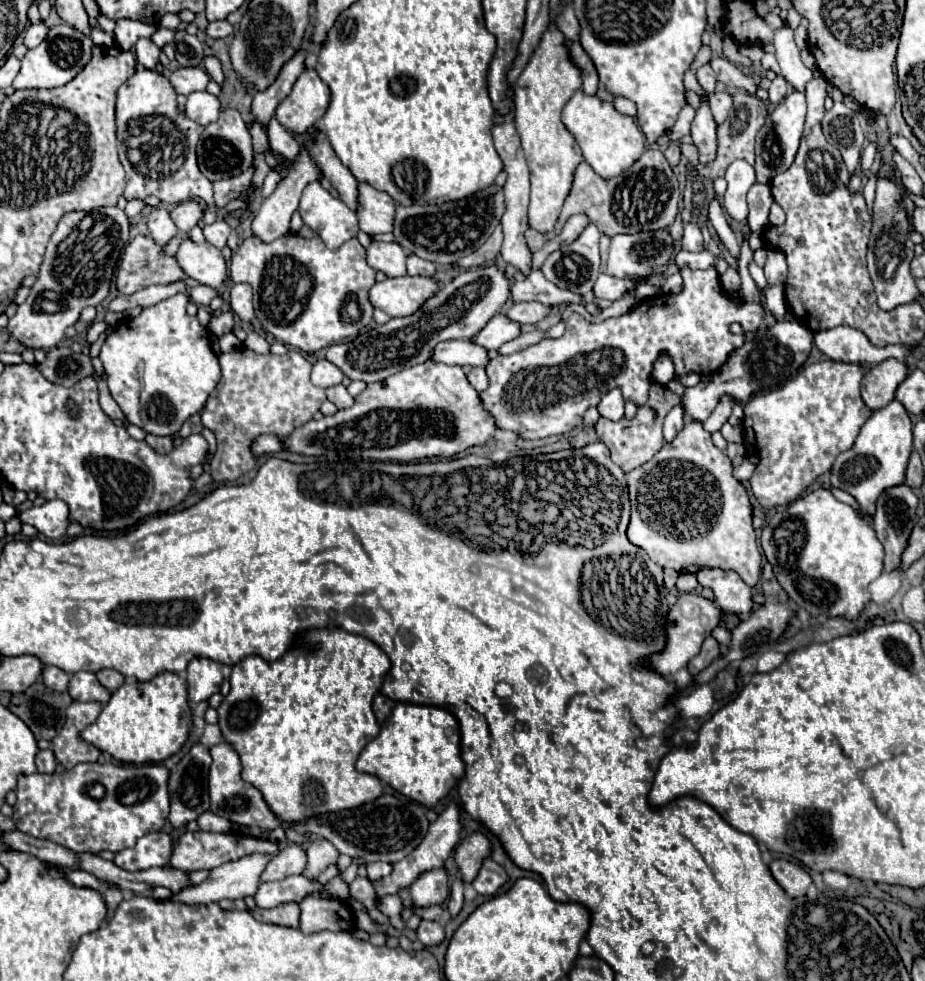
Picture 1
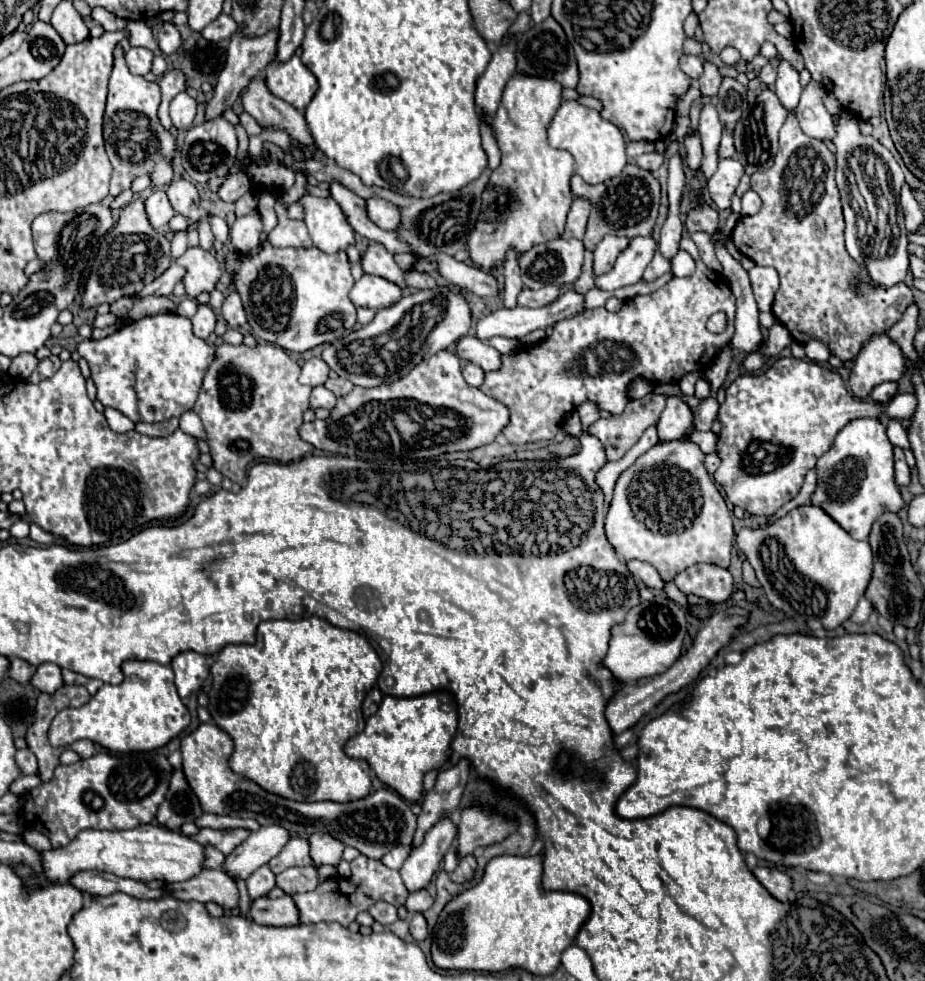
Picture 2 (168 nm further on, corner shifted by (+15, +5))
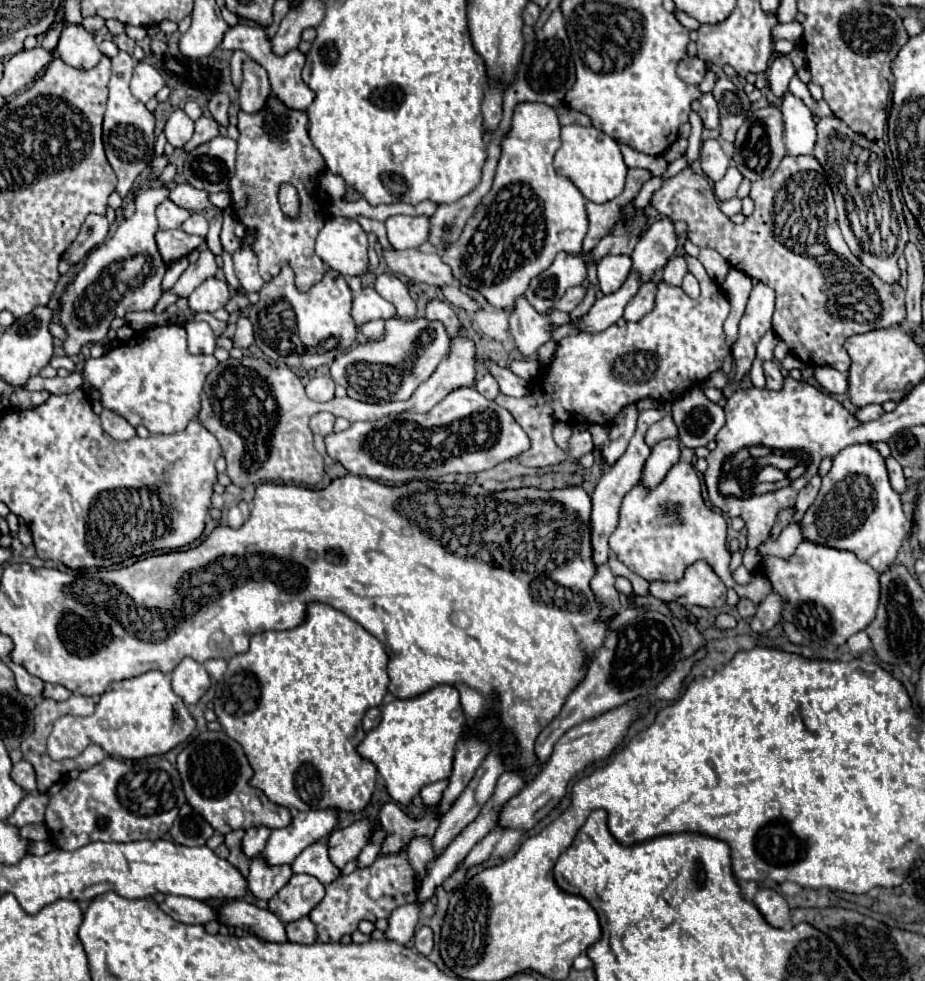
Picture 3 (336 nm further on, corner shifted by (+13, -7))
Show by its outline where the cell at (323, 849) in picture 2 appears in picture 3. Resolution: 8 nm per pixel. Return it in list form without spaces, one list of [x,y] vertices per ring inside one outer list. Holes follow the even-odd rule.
[[[363,818],[347,828],[335,830],[329,836],[329,856],[337,868],[343,868],[349,860],[359,856],[361,848],[369,842],[369,836],[373,834],[373,826],[373,818]]]

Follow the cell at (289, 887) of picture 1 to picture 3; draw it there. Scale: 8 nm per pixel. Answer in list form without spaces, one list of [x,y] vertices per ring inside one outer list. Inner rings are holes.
[[[253,856],[249,866],[249,876],[247,876],[249,890],[255,898],[269,900],[271,896],[275,896],[277,890],[281,890],[289,882],[291,876],[293,876],[291,864],[271,866],[261,856]]]

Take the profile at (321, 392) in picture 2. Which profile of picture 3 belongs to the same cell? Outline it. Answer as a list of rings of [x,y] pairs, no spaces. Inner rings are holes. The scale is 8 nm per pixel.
[[[319,412],[311,418],[311,432],[319,434],[319,436],[329,436],[333,432],[333,424],[335,424],[335,416],[331,416],[329,412]]]

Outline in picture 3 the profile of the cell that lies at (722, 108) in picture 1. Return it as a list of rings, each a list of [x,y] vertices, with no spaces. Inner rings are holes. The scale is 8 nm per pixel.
[[[717,140],[703,142],[699,160],[701,160],[701,168],[703,168],[705,176],[713,182],[719,182],[729,168],[729,158]]]

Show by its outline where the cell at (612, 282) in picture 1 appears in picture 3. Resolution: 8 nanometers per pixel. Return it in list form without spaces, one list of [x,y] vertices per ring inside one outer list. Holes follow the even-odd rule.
[[[661,218],[653,222],[639,238],[631,254],[633,270],[637,270],[643,276],[643,282],[651,280],[651,276],[667,264],[675,248],[677,248],[677,236],[675,236],[673,220]]]

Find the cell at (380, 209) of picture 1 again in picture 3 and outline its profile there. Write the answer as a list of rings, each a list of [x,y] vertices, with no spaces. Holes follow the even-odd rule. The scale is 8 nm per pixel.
[[[391,216],[385,226],[395,250],[419,248],[429,238],[429,216]]]

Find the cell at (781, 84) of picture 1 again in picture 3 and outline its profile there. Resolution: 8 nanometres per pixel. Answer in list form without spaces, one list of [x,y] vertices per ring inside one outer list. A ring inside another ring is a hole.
[[[781,54],[777,56],[771,66],[769,66],[769,72],[767,72],[767,78],[769,78],[769,88],[775,96],[783,96],[789,88],[789,82],[791,78],[795,76],[795,68],[793,68],[793,62],[789,56]]]

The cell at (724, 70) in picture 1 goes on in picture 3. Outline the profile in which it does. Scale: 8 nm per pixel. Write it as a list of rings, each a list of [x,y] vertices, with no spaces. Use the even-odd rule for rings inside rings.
[[[701,94],[701,110],[699,110],[699,116],[703,120],[703,126],[707,130],[713,130],[719,126],[719,112],[717,112],[717,104],[715,104],[715,98],[711,94]]]

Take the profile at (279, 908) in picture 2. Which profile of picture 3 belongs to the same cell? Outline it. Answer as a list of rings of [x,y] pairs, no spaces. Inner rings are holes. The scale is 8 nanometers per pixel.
[[[305,916],[303,920],[295,920],[287,924],[287,940],[297,944],[313,944],[317,942],[317,930],[315,924]]]

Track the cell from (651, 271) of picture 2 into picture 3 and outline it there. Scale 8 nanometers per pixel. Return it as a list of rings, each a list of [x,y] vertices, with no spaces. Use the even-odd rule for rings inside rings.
[[[647,282],[647,284],[643,284],[643,288],[637,292],[637,296],[631,298],[631,302],[625,306],[623,318],[625,318],[627,322],[637,322],[637,320],[641,320],[647,312],[651,312],[653,300],[655,300],[655,284],[653,284],[653,282]]]

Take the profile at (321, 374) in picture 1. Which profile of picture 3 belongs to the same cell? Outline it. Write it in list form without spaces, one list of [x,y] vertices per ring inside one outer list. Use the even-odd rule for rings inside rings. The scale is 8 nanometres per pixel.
[[[317,376],[313,378],[307,386],[307,396],[315,402],[329,402],[335,398],[335,382],[331,380],[331,376]]]

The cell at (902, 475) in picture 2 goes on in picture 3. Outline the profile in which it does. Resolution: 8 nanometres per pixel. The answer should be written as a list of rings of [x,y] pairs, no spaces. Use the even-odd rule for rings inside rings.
[[[885,458],[885,466],[887,466],[887,472],[889,472],[889,480],[891,480],[891,486],[895,492],[903,492],[905,490],[905,476],[903,476],[903,468],[901,464],[895,460],[895,458]]]

